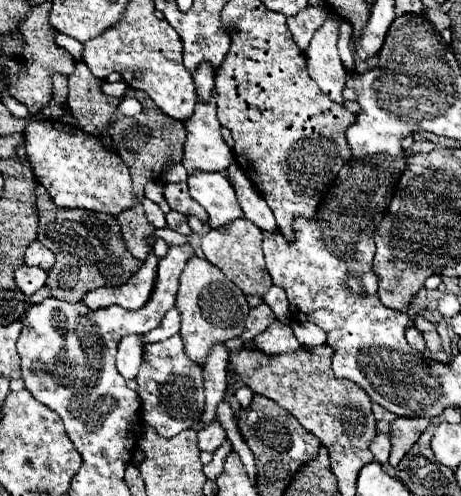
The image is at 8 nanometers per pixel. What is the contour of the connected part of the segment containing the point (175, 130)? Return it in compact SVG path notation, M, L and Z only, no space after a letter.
M82 61L76 63L76 71L68 77L68 109L74 113L76 125L90 135L102 133L102 131L110 133L110 137L114 139L114 145L116 145L116 153L130 167L134 193L142 201L144 199L144 193L142 193L144 185L148 181L158 179L166 165L182 161L182 153L184 153L182 147L186 141L186 129L184 129L182 121L176 121L176 119L168 117L166 113L162 113L144 91L128 89L124 97L134 97L142 103L142 113L138 117L122 115L118 111L118 105L122 99L104 95L102 93L102 79L94 77Z

